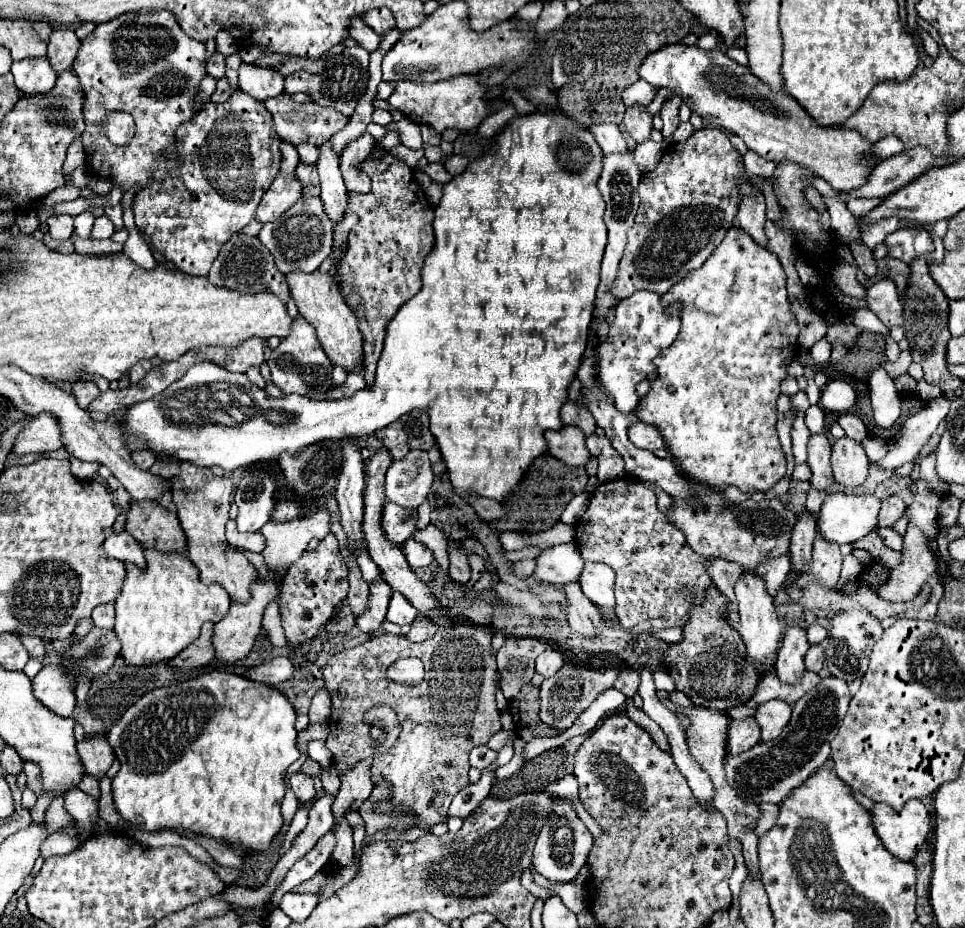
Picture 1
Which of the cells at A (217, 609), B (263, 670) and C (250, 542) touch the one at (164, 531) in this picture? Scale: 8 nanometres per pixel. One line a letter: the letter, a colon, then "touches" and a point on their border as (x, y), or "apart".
A: touches (165, 550)
B: apart
C: apart

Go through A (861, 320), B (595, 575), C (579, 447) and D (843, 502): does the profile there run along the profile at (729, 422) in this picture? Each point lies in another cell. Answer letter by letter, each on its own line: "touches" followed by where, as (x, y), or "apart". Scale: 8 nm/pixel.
A: apart
B: apart
C: apart
D: apart

